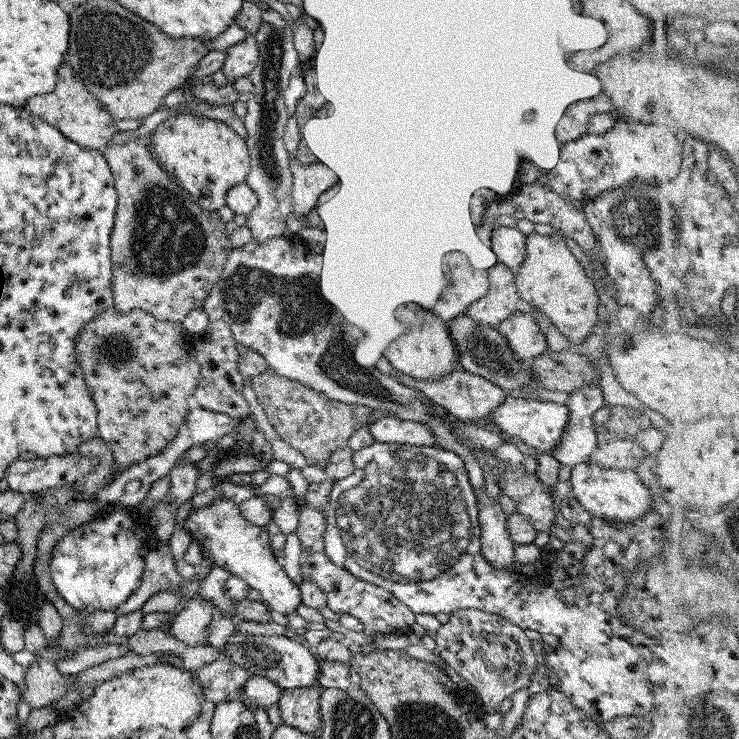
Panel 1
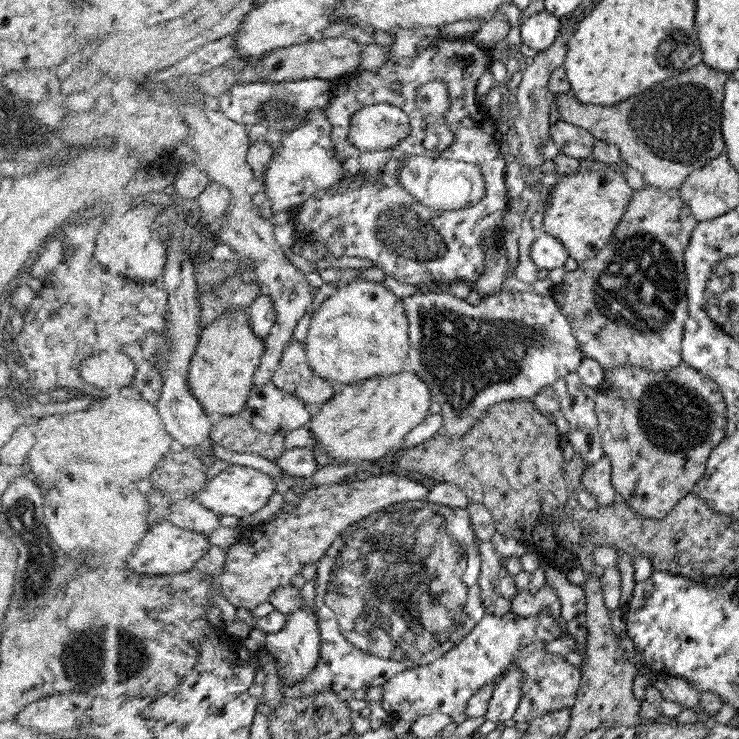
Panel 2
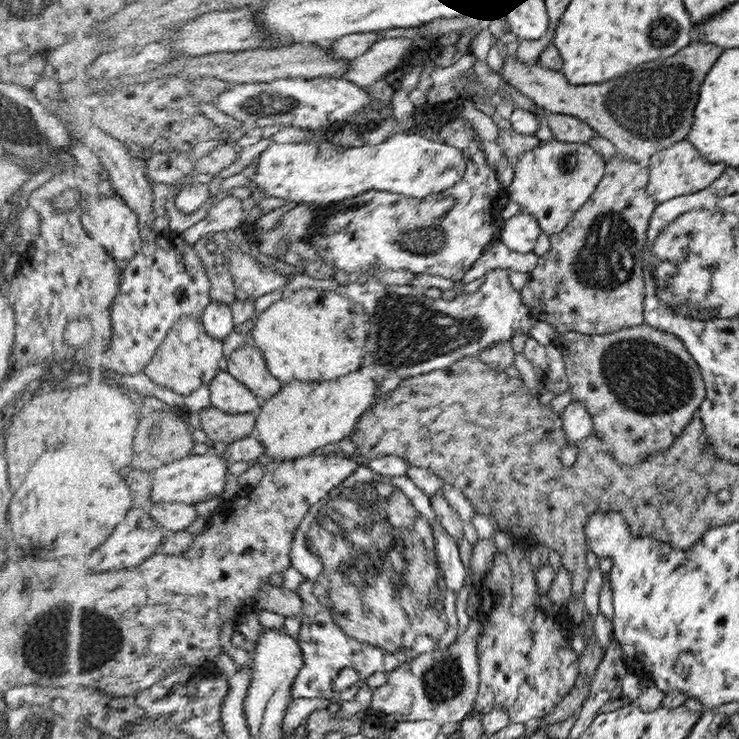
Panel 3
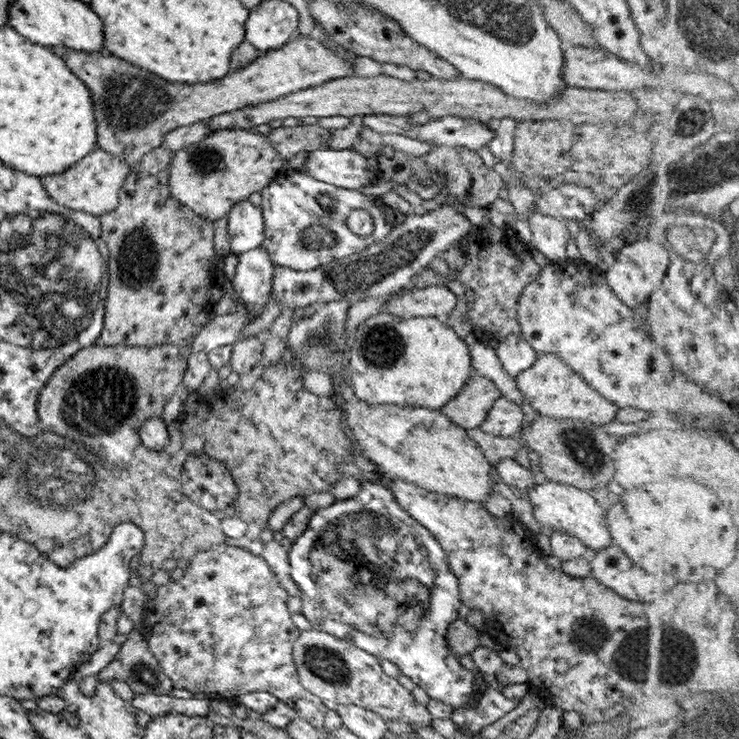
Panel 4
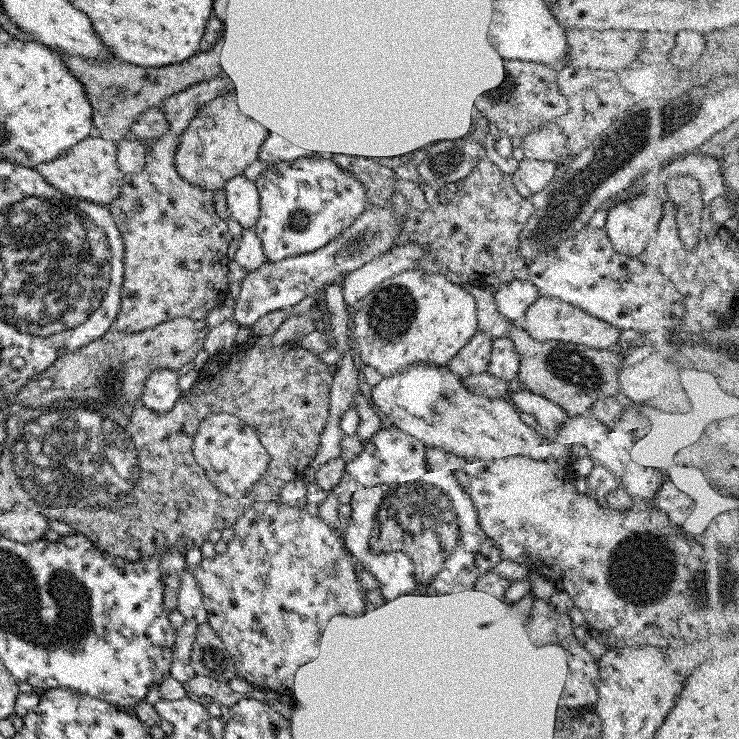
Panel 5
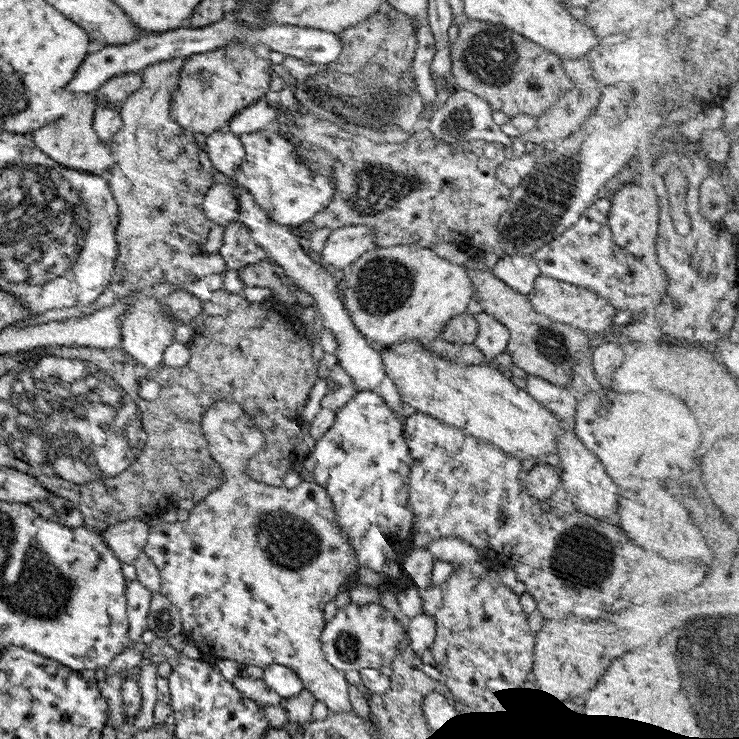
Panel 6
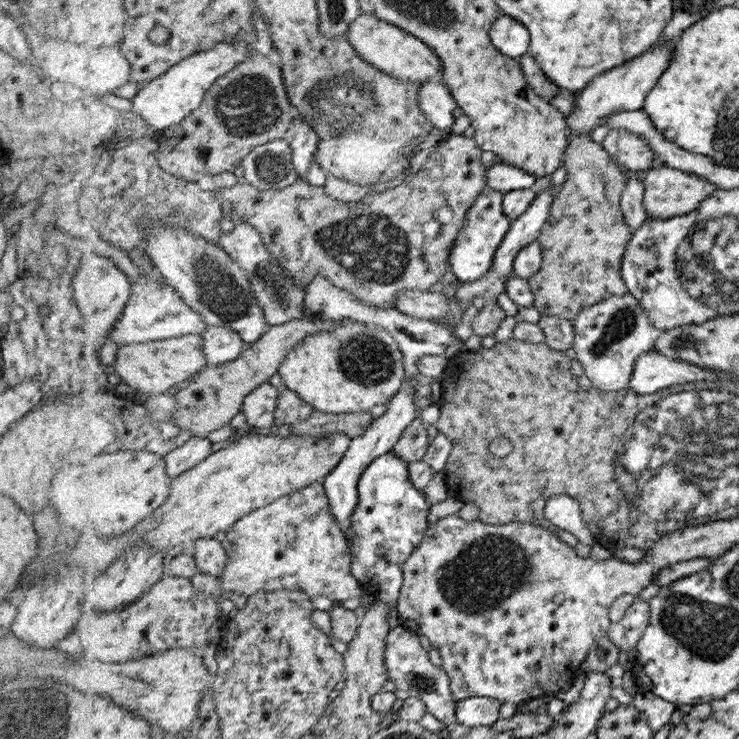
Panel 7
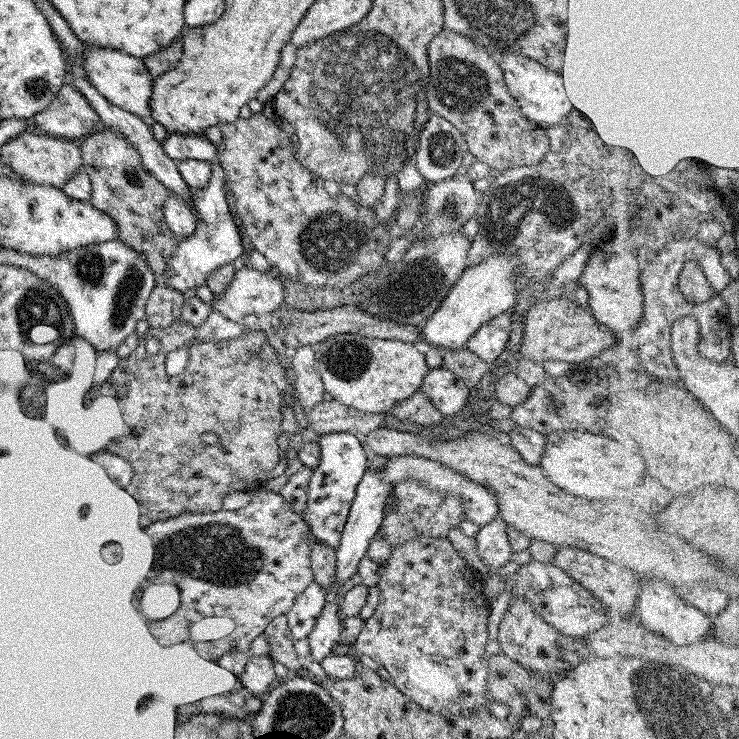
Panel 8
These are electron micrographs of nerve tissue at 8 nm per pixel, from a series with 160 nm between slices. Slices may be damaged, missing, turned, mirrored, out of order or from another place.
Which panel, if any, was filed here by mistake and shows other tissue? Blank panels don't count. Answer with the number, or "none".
none

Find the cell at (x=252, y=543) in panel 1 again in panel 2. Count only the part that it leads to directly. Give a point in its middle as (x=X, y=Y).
(x=507, y=695)

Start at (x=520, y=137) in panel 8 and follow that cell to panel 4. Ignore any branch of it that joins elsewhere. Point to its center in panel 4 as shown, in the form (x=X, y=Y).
(x=541, y=148)

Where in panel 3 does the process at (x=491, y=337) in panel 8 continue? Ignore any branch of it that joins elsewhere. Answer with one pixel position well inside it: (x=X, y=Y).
(x=218, y=320)

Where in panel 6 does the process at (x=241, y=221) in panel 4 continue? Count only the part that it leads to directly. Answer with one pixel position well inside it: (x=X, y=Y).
(x=225, y=151)

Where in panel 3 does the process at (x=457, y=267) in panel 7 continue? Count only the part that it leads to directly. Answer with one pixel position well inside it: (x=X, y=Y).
(x=369, y=230)

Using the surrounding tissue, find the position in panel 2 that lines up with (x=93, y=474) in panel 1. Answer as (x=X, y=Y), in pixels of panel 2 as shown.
(x=681, y=548)

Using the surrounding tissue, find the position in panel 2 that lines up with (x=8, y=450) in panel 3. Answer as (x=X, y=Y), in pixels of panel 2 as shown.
(x=32, y=459)

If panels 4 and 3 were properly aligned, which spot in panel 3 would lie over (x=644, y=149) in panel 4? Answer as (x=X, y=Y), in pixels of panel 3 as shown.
(x=106, y=117)

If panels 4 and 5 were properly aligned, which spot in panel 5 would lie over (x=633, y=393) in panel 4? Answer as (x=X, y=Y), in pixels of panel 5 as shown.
(x=629, y=317)

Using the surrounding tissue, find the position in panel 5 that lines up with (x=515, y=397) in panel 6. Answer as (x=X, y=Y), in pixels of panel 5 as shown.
(x=532, y=425)

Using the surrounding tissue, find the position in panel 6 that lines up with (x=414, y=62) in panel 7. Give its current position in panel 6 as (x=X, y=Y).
(x=326, y=8)

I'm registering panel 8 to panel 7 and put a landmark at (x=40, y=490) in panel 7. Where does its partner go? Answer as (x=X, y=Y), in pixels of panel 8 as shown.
(x=671, y=475)

